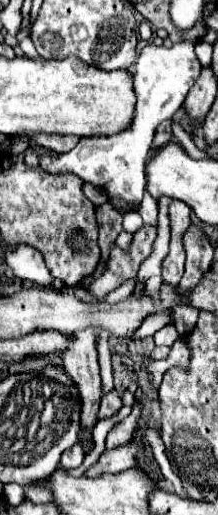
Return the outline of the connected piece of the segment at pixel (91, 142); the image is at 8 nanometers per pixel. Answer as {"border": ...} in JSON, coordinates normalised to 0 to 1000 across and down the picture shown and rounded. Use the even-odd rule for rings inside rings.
{"border":[[[826,82],[789,93],[716,93],[661,89],[633,105],[633,117],[606,132],[615,179],[624,179],[624,206],[615,206],[615,233],[606,241],[541,260],[514,264],[376,264],[367,276],[303,299],[183,299],[128,283],[110,295],[110,315],[138,326],[183,326],[193,334],[303,338],[330,334],[367,342],[385,353],[477,369],[523,396],[532,408],[587,412],[587,404],[532,388],[560,384],[569,392],[642,392],[661,365],[670,365],[670,334],[661,318],[679,307],[679,291],[706,268],[725,241],[761,229],[789,229],[807,214],[835,206],[844,186],[862,183],[872,167],[917,148],[917,120],[894,103],[894,87],[876,82]]]}

